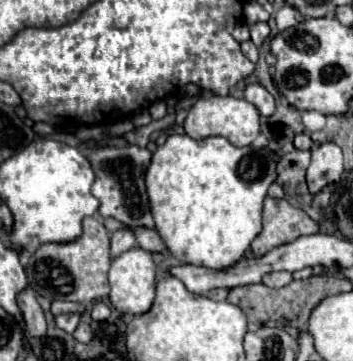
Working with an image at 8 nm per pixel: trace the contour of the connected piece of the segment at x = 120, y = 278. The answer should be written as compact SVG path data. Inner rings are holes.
M129 249L113 259L109 269L109 301L119 313L141 315L155 299L157 267L149 251Z

